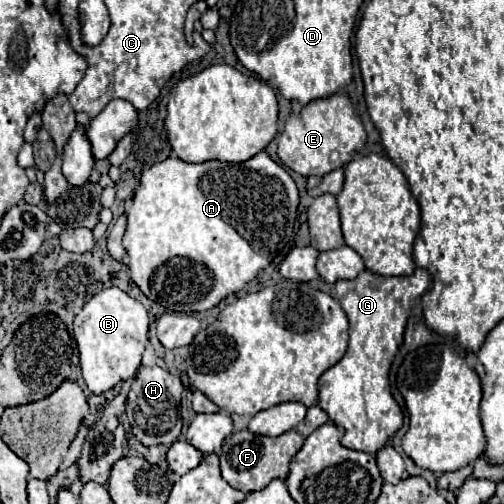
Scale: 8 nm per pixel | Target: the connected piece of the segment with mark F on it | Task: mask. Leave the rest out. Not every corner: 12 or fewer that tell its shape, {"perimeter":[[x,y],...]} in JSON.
{"perimeter":[[249,429],[223,443],[221,475],[243,493],[285,479],[305,439]]}

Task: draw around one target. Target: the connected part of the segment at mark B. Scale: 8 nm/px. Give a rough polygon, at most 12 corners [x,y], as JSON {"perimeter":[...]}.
{"perimeter":[[119,287],[75,317],[79,365],[99,395],[135,375],[147,309]]}

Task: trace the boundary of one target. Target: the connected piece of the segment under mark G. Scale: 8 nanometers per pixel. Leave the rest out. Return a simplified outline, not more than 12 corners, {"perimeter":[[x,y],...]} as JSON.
{"perimeter":[[431,275],[333,285],[349,319],[303,437],[331,419],[377,453],[403,425],[389,369]]}

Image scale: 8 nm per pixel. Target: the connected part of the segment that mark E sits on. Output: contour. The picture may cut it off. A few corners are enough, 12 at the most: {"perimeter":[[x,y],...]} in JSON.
{"perimeter":[[345,93],[315,99],[277,137],[299,175],[325,175],[367,143]]}

